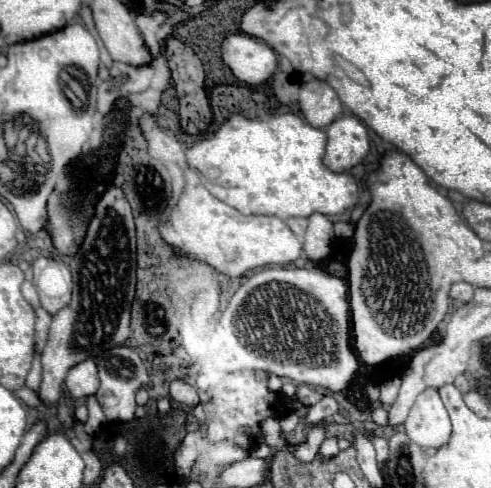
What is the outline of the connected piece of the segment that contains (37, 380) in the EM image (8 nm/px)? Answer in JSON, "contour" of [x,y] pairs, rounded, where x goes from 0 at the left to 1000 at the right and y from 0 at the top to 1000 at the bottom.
{"contour":[[[71,725],[71,734],[67,734],[67,754],[63,754],[63,762],[55,766],[51,791],[59,791],[63,799],[79,799],[79,787],[84,787],[84,734],[79,734],[79,725]]]}

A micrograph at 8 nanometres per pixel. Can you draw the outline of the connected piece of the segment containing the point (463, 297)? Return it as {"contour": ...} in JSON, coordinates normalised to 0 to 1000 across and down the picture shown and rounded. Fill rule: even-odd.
{"contour":[[[931,578],[931,582],[923,582],[914,607],[919,607],[923,615],[935,615],[935,619],[955,619],[955,615],[963,611],[963,598],[967,598],[967,590],[963,590],[959,582]]]}

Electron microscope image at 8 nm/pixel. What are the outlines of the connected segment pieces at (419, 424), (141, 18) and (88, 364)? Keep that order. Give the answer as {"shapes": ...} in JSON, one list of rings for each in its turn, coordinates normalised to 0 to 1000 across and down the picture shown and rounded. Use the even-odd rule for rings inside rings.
{"shapes":[[[[874,795],[841,828],[825,861],[829,893],[866,918],[894,918],[914,906],[919,861],[894,816],[894,803]]],[[[316,25],[316,29],[283,29],[275,41],[279,41],[279,49],[283,49],[283,57],[287,57],[287,70],[291,70],[291,78],[295,82],[312,82],[312,90],[308,90],[308,102],[312,102],[312,115],[316,119],[324,119],[324,82],[320,82],[320,57],[336,45],[336,29],[324,29],[324,25]]],[[[169,738],[165,746],[149,750],[132,779],[141,803],[149,816],[177,816],[189,811],[202,795],[202,770],[198,750],[189,738]]]]}

